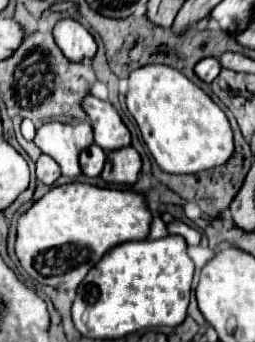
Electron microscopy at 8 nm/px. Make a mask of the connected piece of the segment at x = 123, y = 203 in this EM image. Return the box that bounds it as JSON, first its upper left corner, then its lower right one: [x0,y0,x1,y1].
[16,183,150,289]

